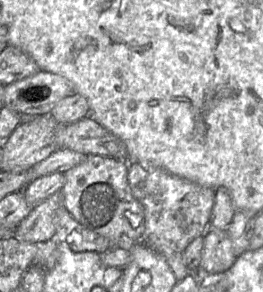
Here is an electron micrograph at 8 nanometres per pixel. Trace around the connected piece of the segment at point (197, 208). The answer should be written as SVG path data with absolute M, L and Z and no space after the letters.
M130 162L128 183L133 196L142 204L145 212L145 230L142 236L144 244L159 253L184 252L190 242L204 236L209 227L216 190L175 176L161 168L148 166L139 162Z

